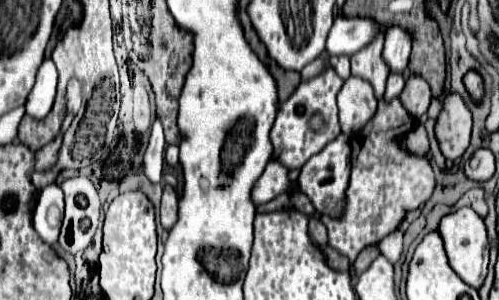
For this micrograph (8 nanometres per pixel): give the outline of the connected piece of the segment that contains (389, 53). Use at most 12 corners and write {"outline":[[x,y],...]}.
{"outline":[[399,26],[385,34],[383,60],[391,72],[403,72],[411,40]]}

